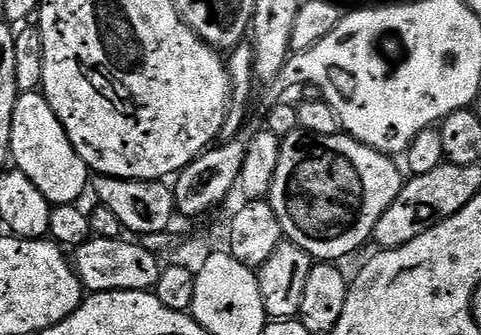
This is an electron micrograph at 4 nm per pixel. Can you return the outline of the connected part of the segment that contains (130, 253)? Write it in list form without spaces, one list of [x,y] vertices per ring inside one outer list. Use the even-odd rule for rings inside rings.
[[[95,236],[78,245],[73,252],[73,267],[88,293],[97,292],[149,292],[156,287],[161,273],[161,263],[147,248],[131,238],[101,238]]]

